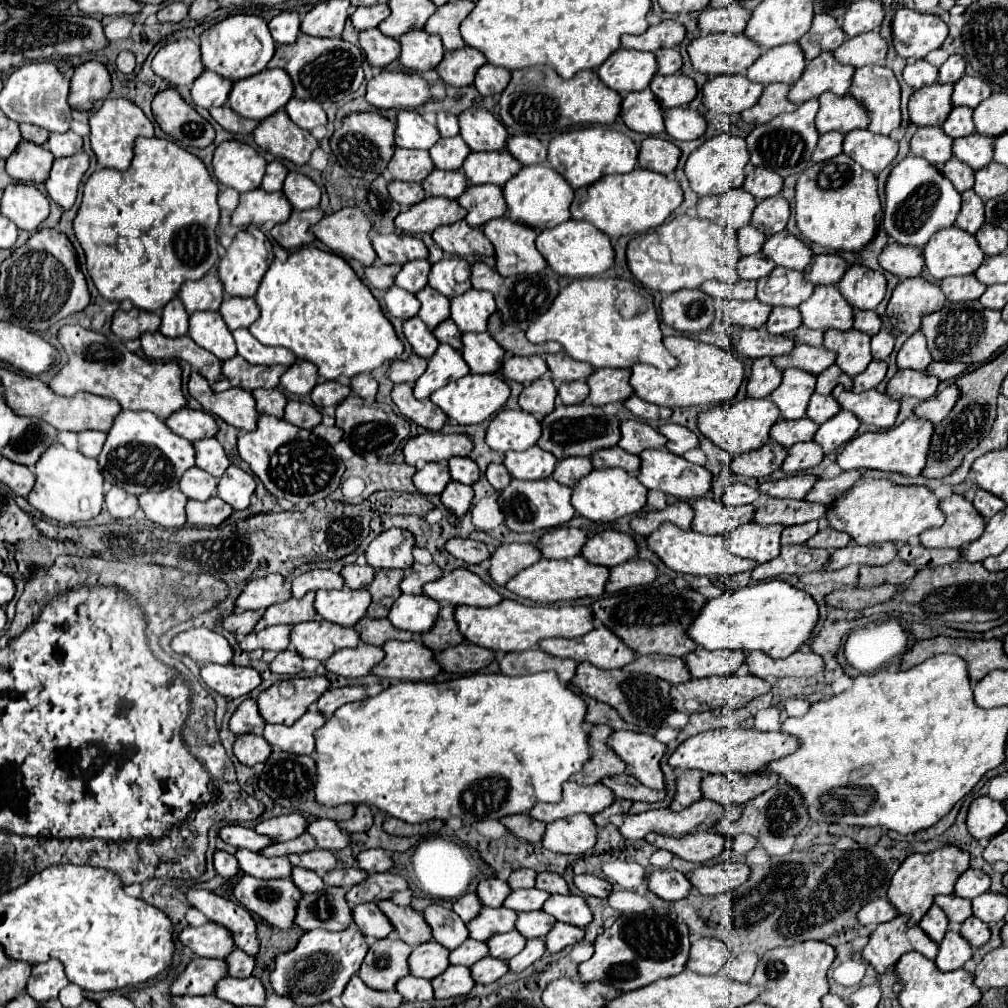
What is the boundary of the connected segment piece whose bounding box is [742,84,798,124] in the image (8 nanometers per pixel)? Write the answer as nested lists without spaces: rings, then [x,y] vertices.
[[[788,84],[766,86],[758,104],[752,106],[750,110],[742,112],[742,120],[750,122],[750,124],[764,124],[782,112],[794,112],[794,108],[798,108],[798,106],[786,98],[788,90],[790,90]]]

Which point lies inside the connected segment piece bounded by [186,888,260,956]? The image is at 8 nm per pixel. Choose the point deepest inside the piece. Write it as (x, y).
(234, 916)

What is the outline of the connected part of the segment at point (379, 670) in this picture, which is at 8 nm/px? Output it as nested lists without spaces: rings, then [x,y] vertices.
[[[390,640],[384,644],[384,660],[374,668],[376,676],[396,680],[432,680],[442,672],[434,650],[420,642]]]

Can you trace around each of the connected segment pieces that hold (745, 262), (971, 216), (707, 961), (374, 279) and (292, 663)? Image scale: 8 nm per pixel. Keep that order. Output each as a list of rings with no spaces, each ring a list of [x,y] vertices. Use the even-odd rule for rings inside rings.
[[[756,252],[752,256],[744,256],[738,262],[738,276],[746,278],[746,280],[758,280],[768,276],[774,270],[774,262],[768,260],[766,256],[762,256],[762,252]]]
[[[974,190],[962,192],[962,210],[958,214],[956,226],[970,234],[976,234],[982,224],[984,224],[984,200]]]
[[[700,938],[690,948],[686,968],[696,974],[716,974],[726,960],[728,960],[728,948],[722,940]]]
[[[374,264],[366,268],[366,280],[370,282],[370,286],[378,290],[388,290],[390,286],[394,286],[394,278],[398,272],[400,272],[398,264],[390,264],[390,266]]]
[[[284,650],[278,652],[278,656],[270,662],[270,668],[276,674],[286,674],[286,676],[294,676],[298,672],[302,672],[302,656],[294,650]]]

